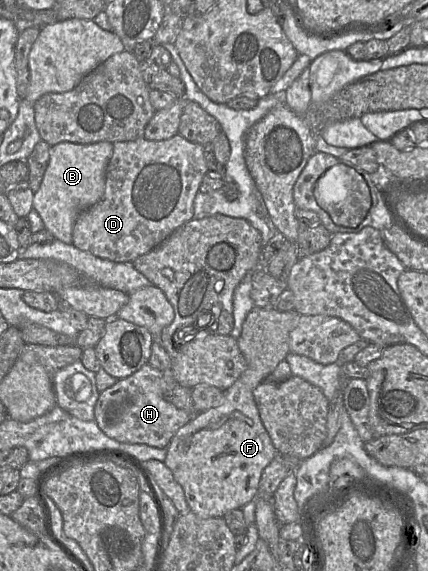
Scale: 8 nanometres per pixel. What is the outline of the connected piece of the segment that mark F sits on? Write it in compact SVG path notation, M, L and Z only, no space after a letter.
M254 306L243 323L241 335L237 338L239 349L246 360L246 369L233 385L224 391L221 405L196 413L176 432L167 446L164 463L171 470L175 481L183 488L189 509L197 517L223 517L227 512L241 509L256 499L262 472L274 459L277 451L262 423L253 391L285 360L290 352L289 335L297 326L300 316L295 310L281 312L276 308Z

